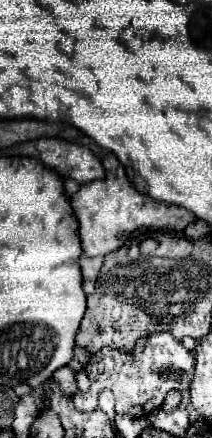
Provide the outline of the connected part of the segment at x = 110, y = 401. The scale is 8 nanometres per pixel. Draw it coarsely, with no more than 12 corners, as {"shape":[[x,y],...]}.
{"shape":[[100,392],[100,410],[114,414],[114,394]]}

